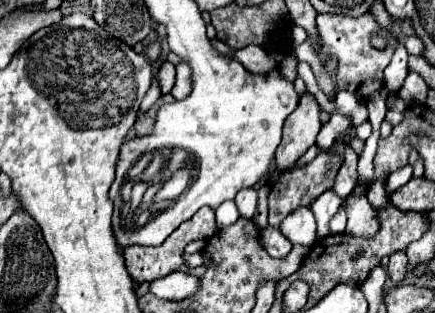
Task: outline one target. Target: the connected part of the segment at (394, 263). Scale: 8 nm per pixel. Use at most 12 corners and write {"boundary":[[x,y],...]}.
{"boundary":[[405,252],[389,256],[387,272],[395,286],[405,280],[408,259]]}

